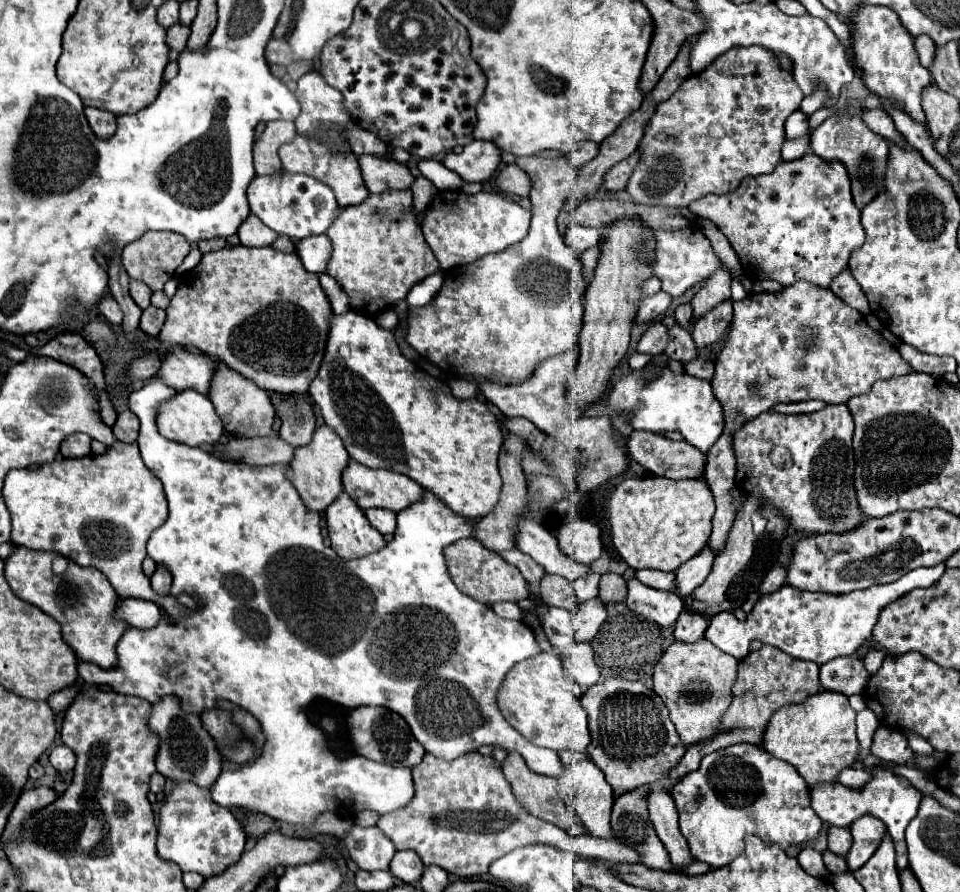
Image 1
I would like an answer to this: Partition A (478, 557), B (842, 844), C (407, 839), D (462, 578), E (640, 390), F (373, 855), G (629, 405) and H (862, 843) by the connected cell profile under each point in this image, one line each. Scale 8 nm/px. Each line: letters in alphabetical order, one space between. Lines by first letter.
A D
B
C
E G
F
H

